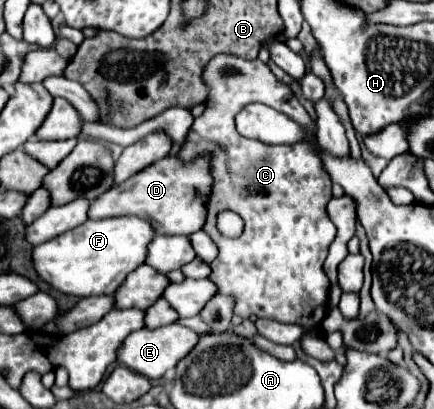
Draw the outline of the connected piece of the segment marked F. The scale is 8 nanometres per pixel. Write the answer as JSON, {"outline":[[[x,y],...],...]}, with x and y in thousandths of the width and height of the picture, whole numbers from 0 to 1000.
{"outline":[[[311,526],[251,531],[200,545],[94,594],[76,614],[76,648],[99,687],[141,716],[210,726],[210,721],[260,721],[288,677],[334,643],[339,599],[353,589],[353,555]]]}

